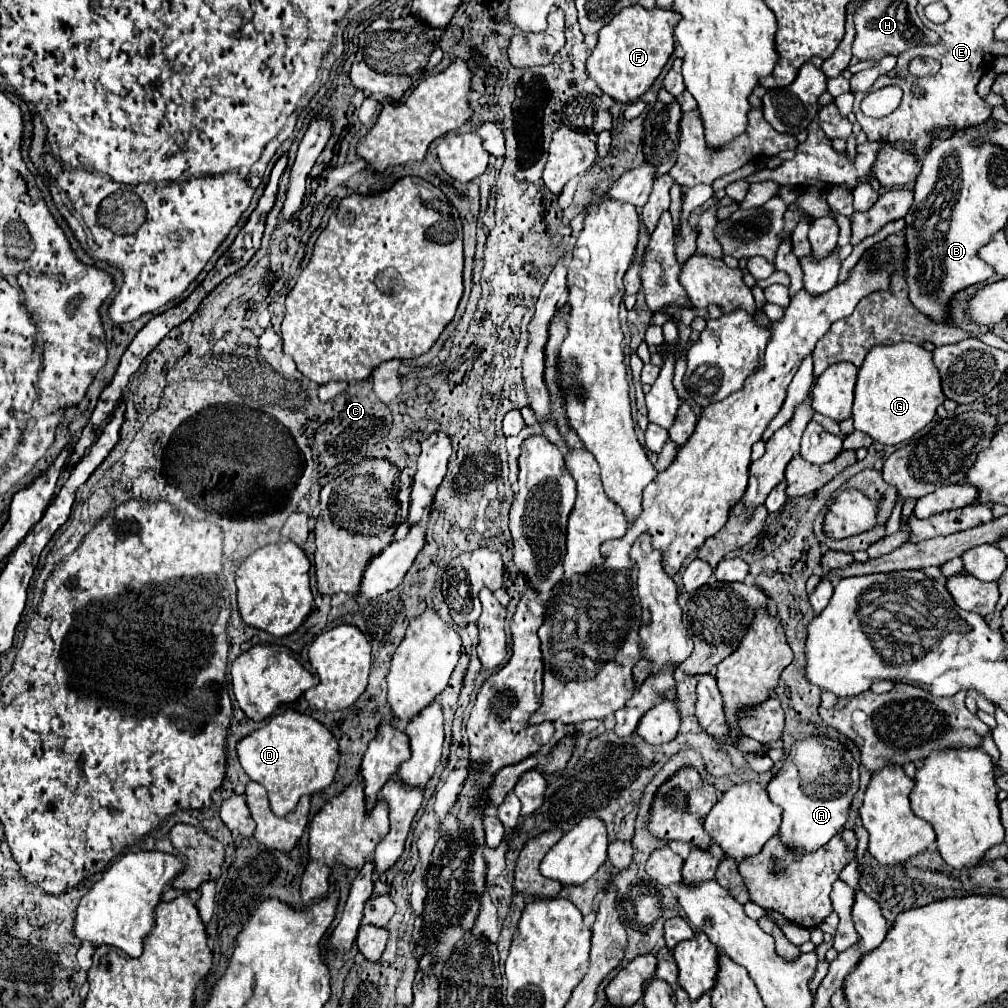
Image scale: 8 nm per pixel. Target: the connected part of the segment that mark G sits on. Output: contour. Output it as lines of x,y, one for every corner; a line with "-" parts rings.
915,343
877,345
867,353
857,375
853,423
857,431
871,435
877,443
897,445
927,427
943,401
941,375
931,351

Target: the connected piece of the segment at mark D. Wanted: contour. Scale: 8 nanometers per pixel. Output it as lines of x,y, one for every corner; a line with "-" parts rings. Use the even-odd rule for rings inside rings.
295,709
283,711
265,727
243,737
237,745
237,753
245,773
267,789
271,809
279,817
295,811
303,795
313,795
329,787
335,779
341,757
333,733
317,719

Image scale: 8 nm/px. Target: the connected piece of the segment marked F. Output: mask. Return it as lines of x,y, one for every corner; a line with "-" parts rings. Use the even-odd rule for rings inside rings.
633,5
617,13
617,17
599,31
597,47
587,59
589,77
617,103
633,103
651,89
669,55
673,53
673,29
679,19
681,15
677,15
675,11
665,11
657,7
645,9
641,5

